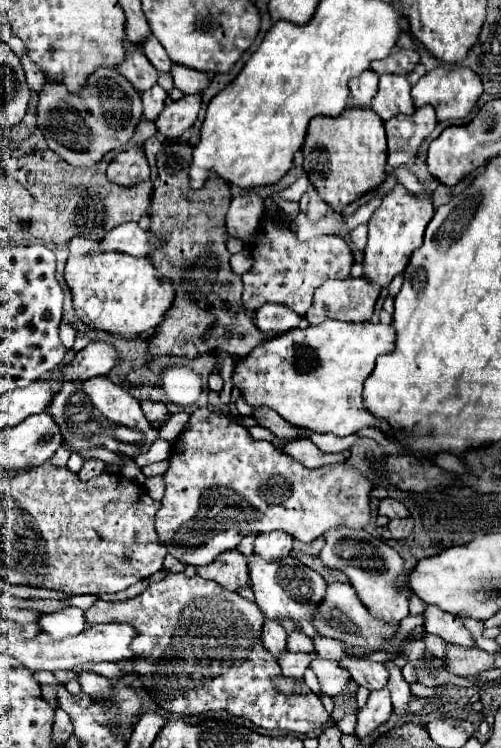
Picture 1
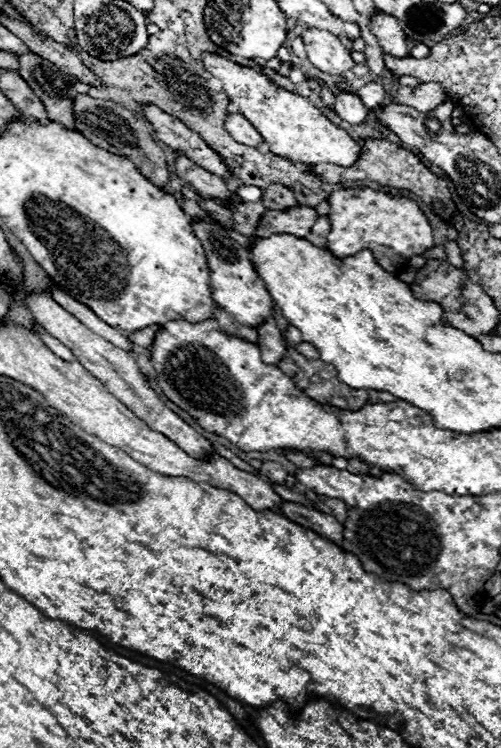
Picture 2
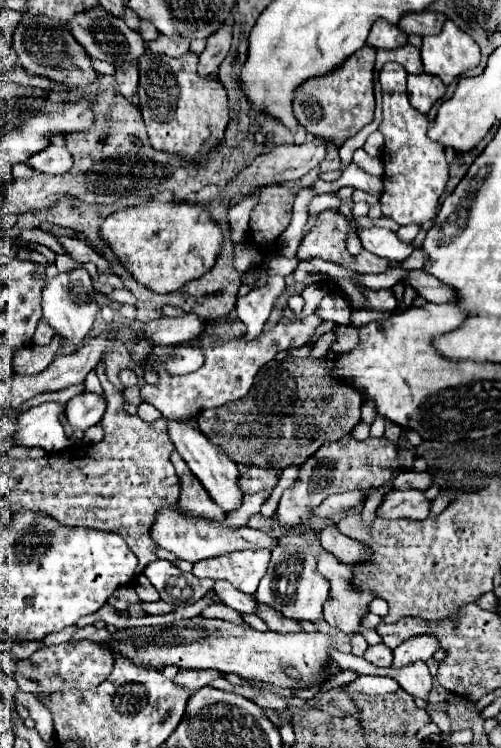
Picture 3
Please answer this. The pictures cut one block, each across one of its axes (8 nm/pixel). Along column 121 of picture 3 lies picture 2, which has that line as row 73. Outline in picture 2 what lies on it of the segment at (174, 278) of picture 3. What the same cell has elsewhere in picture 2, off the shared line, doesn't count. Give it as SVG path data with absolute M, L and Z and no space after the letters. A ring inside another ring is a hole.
M204 54L204 68L224 84L224 92L230 102L238 106L242 116L258 128L264 142L270 144L270 152L292 162L300 162L306 166L314 164L336 164L336 166L352 166L360 156L360 144L352 140L342 128L332 124L310 100L304 96L292 94L284 88L278 88L268 76L238 66L222 56Z

